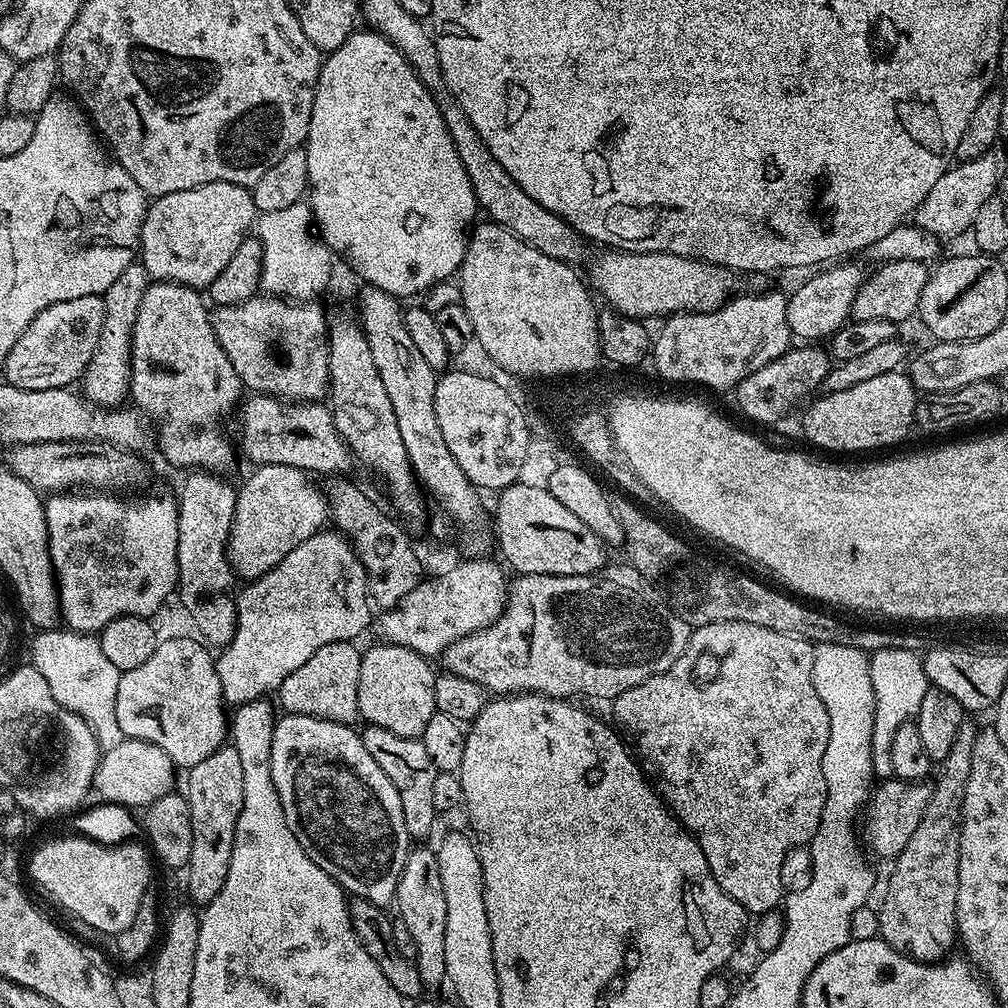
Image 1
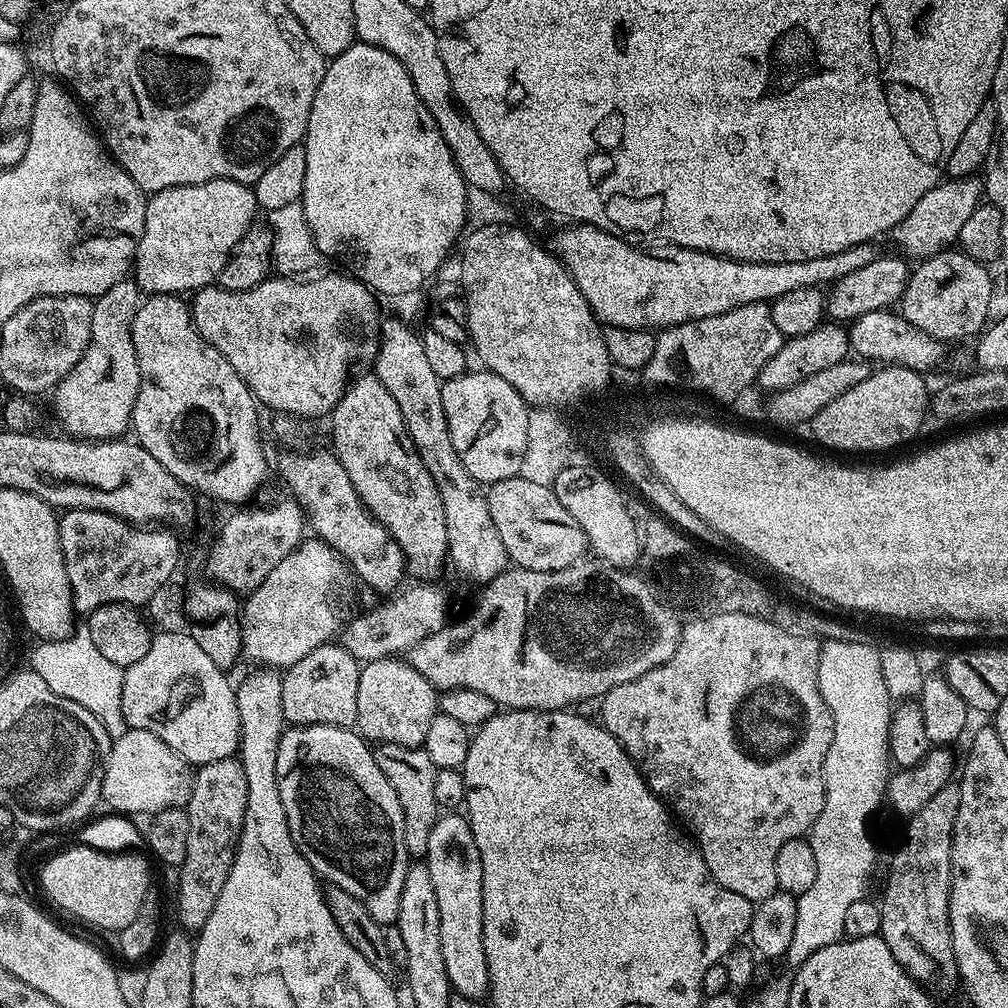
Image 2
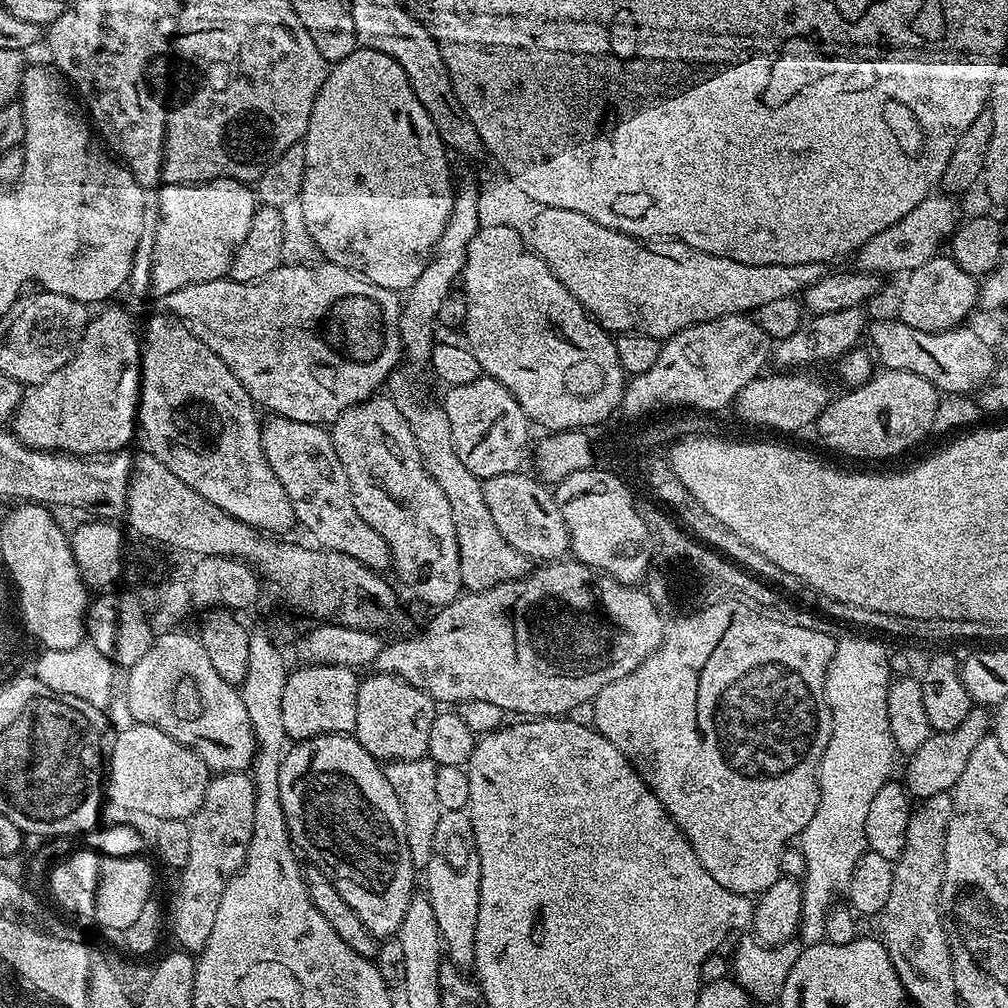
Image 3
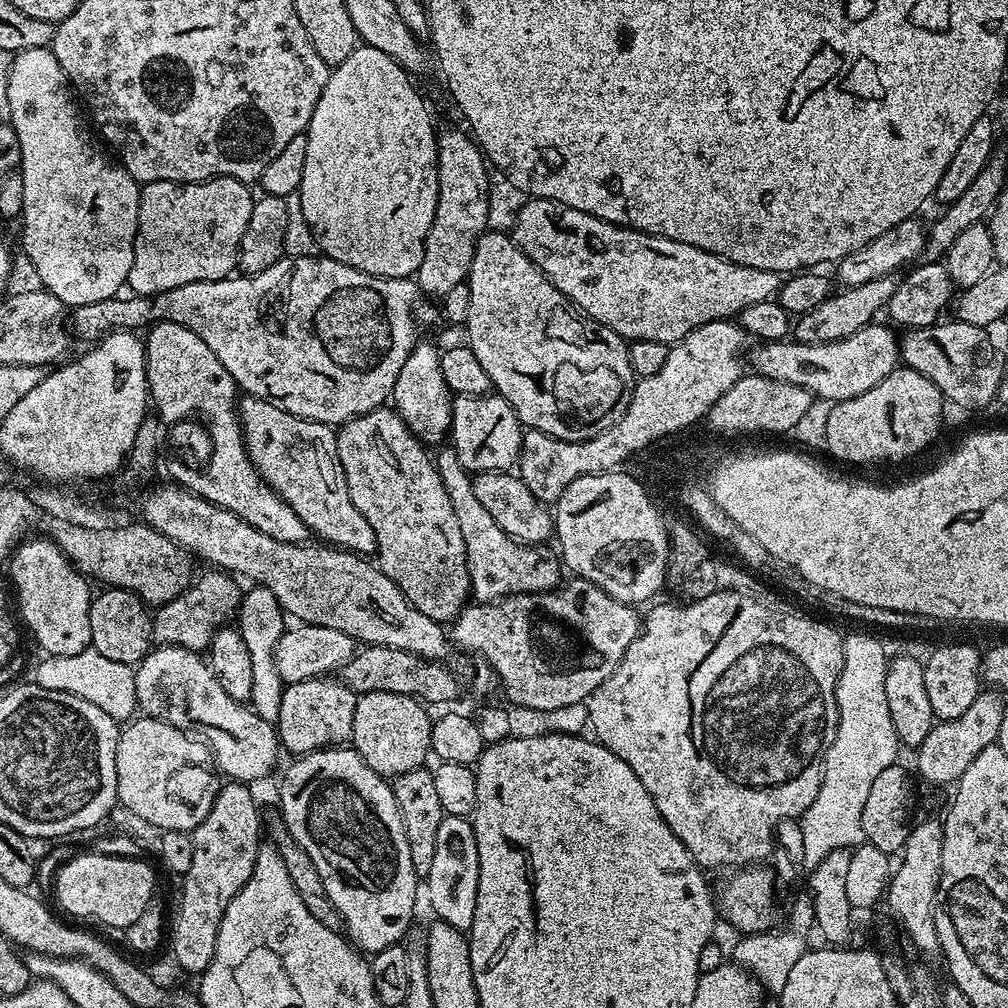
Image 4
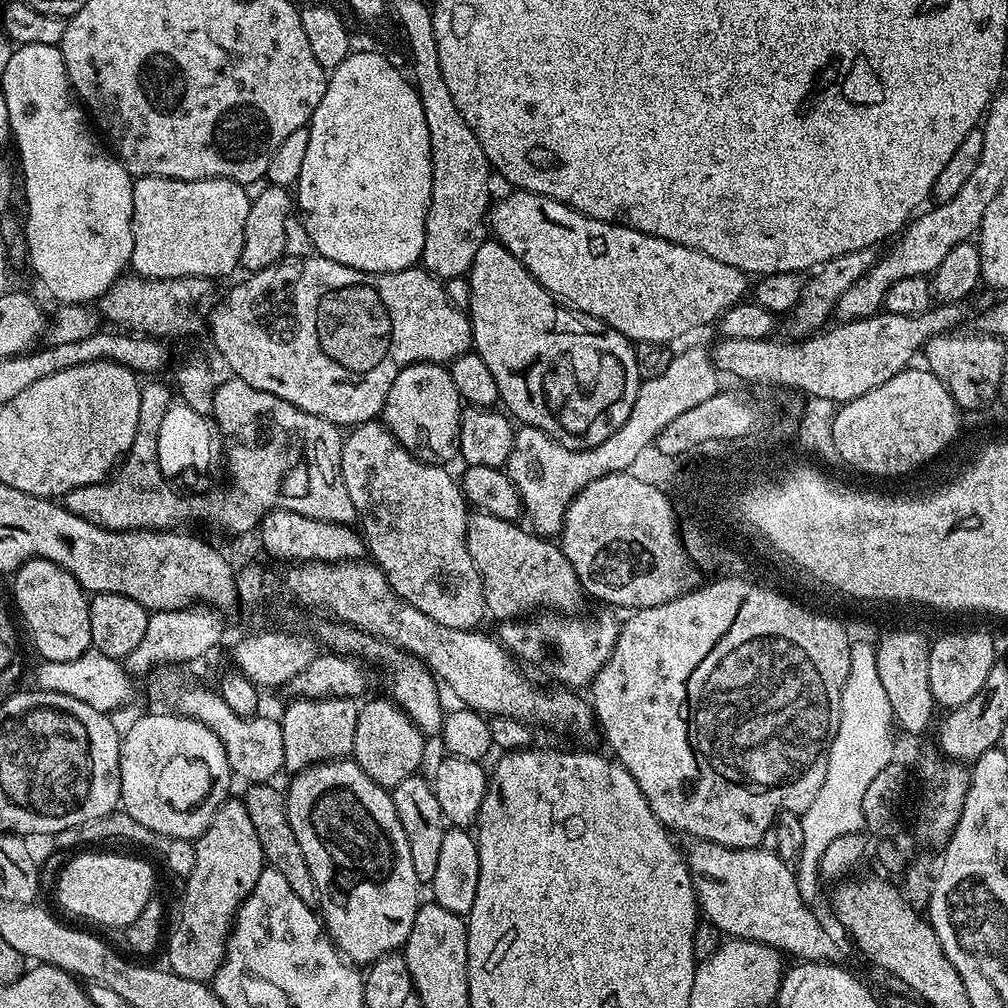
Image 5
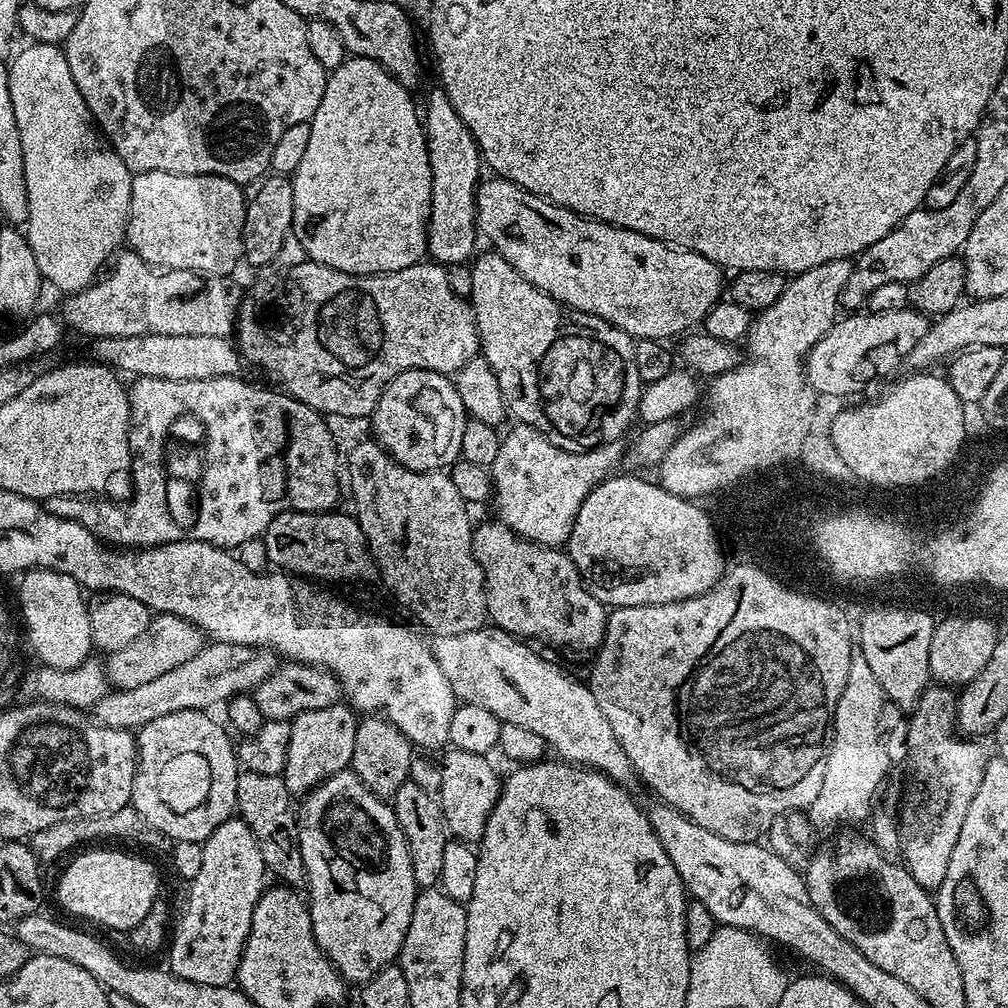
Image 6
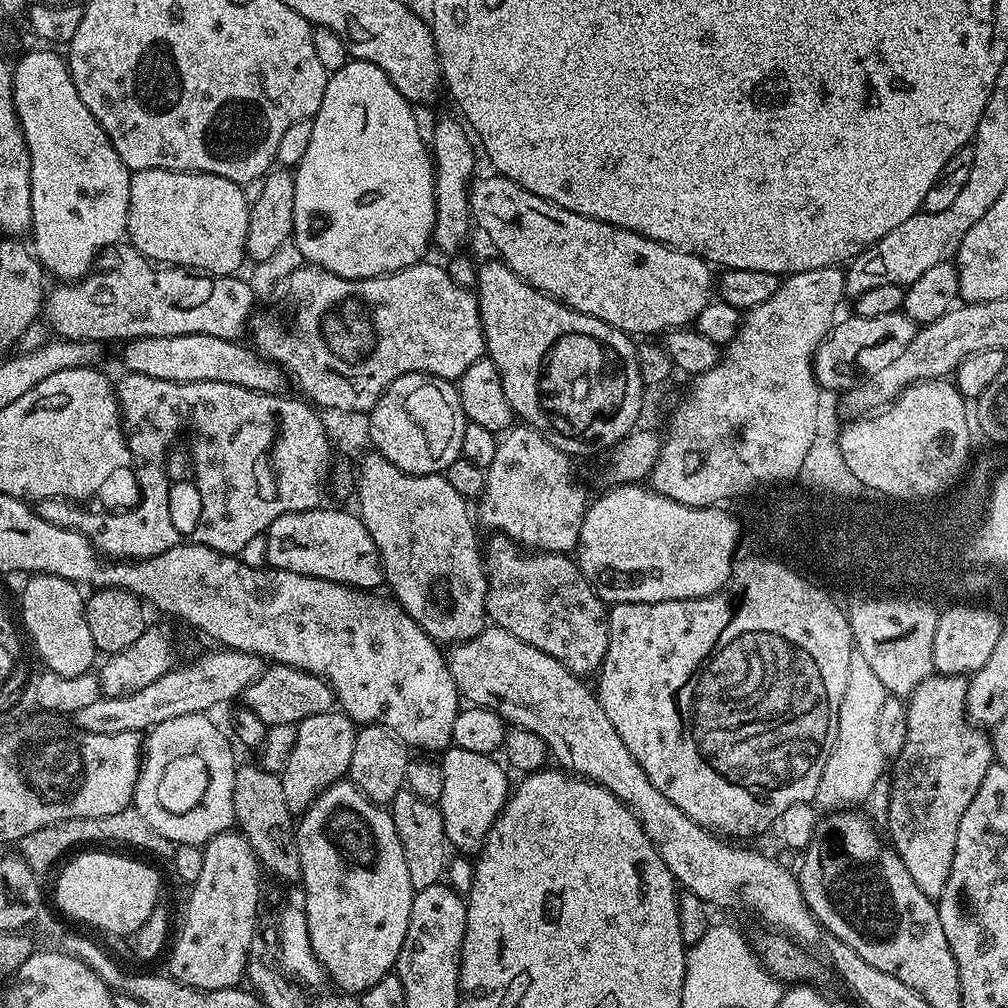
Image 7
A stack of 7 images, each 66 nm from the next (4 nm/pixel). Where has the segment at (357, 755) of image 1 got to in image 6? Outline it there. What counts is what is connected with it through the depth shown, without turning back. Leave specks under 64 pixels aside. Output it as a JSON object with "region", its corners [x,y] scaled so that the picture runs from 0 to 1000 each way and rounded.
{"region":[[[342,764],[331,768],[323,776],[319,776],[315,781],[310,783],[305,790],[301,791],[296,798],[296,813],[294,814],[294,831],[300,843],[300,855],[304,859],[306,876],[304,878],[304,896],[308,915],[310,916],[310,926],[315,935],[318,944],[321,945],[326,954],[332,958],[333,963],[341,969],[346,977],[359,978],[375,962],[379,962],[383,957],[390,955],[397,947],[397,939],[403,931],[403,923],[407,919],[407,907],[411,907],[411,895],[415,884],[411,875],[411,859],[407,859],[407,843],[403,839],[403,831],[395,819],[390,799],[384,793],[375,791],[368,786],[362,778],[356,774],[352,766]]]}

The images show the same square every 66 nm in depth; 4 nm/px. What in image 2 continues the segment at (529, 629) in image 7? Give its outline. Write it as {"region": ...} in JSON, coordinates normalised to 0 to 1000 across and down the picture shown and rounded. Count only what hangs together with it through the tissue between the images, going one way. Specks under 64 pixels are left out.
{"region":[[[382,316],[377,323],[377,332],[379,336],[373,349],[371,371],[379,383],[391,391],[391,399],[395,399],[395,407],[399,407],[415,454],[419,454],[419,462],[423,462],[427,474],[431,474],[431,482],[435,482],[442,514],[444,556],[447,563],[449,560],[462,574],[483,581],[505,563],[506,557],[484,509],[481,485],[468,473],[466,466],[458,462],[458,454],[454,454],[454,446],[450,446],[450,438],[446,438],[442,407],[438,407],[438,379],[423,360],[417,333],[409,330],[399,318]]]}

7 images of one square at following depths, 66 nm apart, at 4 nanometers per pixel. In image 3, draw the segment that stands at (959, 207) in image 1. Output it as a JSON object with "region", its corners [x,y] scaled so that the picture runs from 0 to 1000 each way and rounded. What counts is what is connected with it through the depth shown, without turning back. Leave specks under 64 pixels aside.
{"region":[[[926,192],[915,199],[899,216],[887,220],[887,224],[879,224],[879,228],[871,228],[867,236],[863,236],[847,252],[848,265],[854,270],[878,272],[877,270],[894,270],[900,272],[923,260],[926,254],[934,249],[933,241],[939,239],[950,225],[948,210],[940,206],[941,195],[937,192]]]}

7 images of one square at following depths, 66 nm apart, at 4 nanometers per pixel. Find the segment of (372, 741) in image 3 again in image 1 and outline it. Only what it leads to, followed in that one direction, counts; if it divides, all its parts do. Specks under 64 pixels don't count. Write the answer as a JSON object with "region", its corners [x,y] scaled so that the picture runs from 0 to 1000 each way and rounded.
{"region":[[[370,638],[370,643],[361,643],[355,665],[355,704],[362,719],[379,720],[399,732],[420,731],[423,716],[433,704],[431,677],[435,670],[429,664],[426,652],[415,649],[403,641]]]}

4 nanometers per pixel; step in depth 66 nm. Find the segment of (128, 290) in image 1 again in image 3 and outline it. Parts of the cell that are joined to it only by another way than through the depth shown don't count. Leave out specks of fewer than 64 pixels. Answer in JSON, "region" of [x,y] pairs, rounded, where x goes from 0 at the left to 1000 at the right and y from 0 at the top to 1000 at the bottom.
{"region":[[[115,300],[88,316],[75,349],[56,370],[24,390],[10,418],[11,428],[22,439],[43,448],[66,448],[68,452],[94,454],[126,445],[137,429],[139,404],[139,333],[131,326],[131,313]]]}

